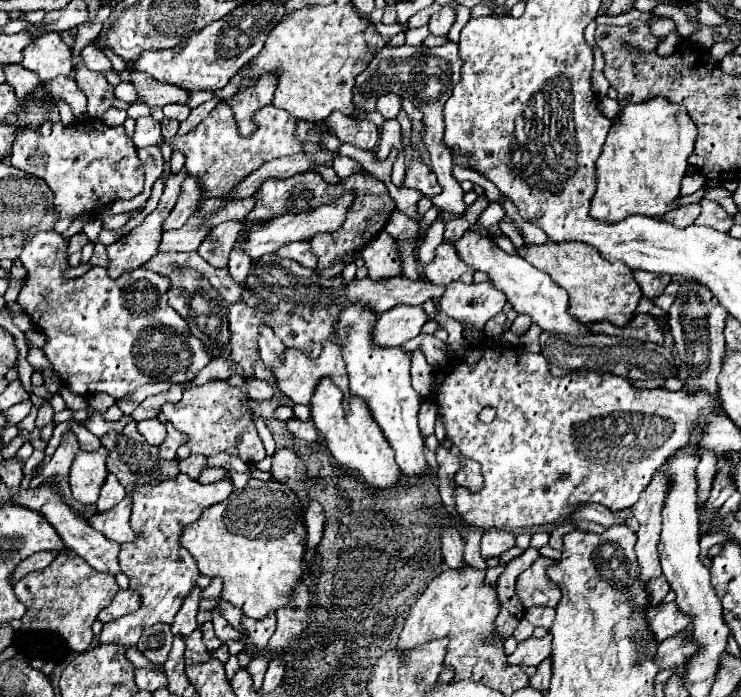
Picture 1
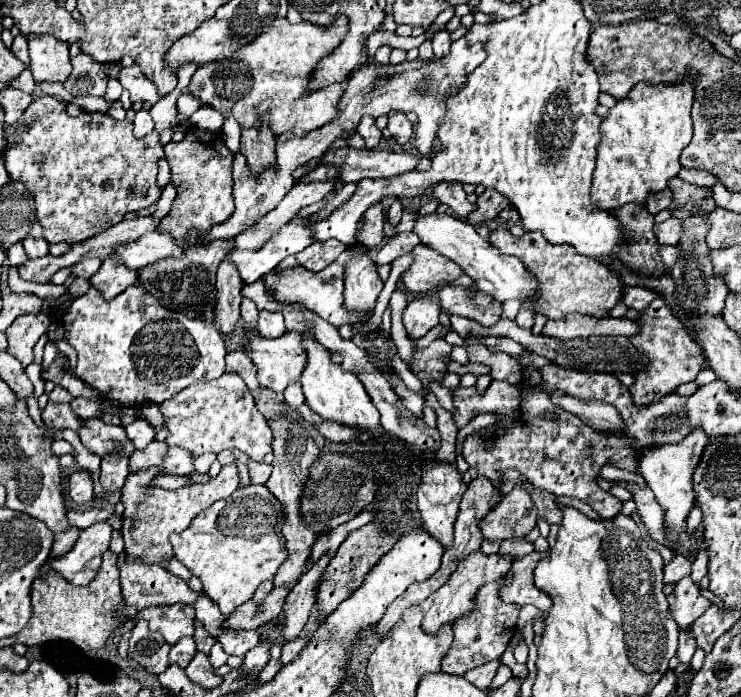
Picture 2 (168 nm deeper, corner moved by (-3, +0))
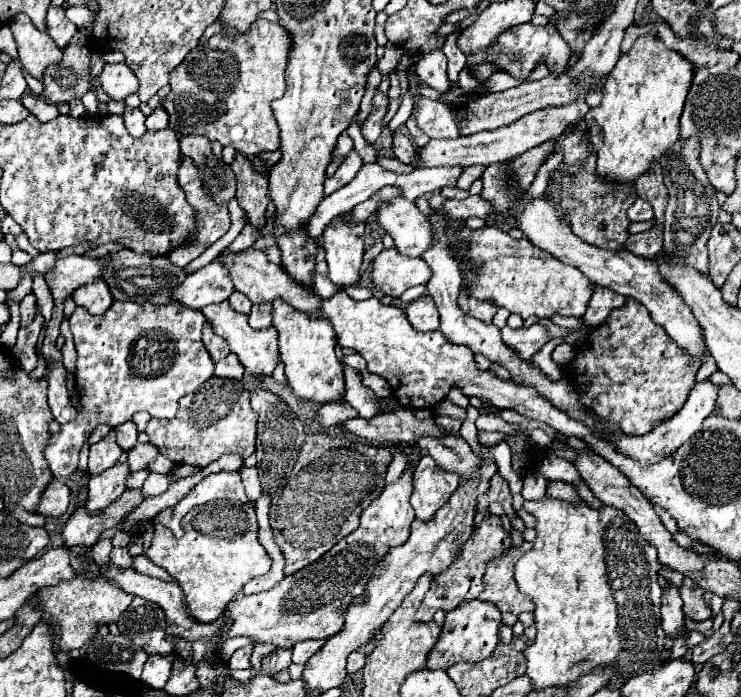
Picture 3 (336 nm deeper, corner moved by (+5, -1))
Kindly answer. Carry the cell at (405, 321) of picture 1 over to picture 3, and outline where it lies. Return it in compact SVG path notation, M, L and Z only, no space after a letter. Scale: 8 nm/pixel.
M419 297L411 301L405 309L405 315L413 329L417 331L435 331L439 329L439 313L435 303L431 303L431 297Z

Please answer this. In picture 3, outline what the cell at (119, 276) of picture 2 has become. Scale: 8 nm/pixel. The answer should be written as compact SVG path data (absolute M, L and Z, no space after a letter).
M103 279L75 289L71 297L75 299L77 305L85 307L91 315L103 315L107 311L107 307L111 307L111 303L113 303L113 295Z

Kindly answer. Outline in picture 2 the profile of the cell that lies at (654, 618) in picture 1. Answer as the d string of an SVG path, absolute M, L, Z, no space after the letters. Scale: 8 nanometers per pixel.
M681 578L673 592L667 596L669 606L671 606L671 618L681 626L691 626L709 606L711 602L707 598L701 596L699 586L689 578Z

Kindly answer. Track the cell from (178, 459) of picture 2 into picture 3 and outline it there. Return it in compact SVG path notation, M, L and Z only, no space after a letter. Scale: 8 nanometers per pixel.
M137 443L137 447L133 447L129 451L129 467L131 471L141 471L147 469L149 463L153 463L159 457L159 449L153 443Z

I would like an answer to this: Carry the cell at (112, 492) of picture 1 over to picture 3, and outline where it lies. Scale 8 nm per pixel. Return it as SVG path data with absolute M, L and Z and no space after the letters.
M111 431L99 443L91 445L91 453L89 453L89 473L91 475L101 475L105 469L117 465L117 461L119 461L121 455L123 455L123 449L117 445L115 433Z

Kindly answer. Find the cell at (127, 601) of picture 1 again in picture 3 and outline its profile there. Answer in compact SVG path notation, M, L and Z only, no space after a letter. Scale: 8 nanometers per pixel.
M113 547L113 551L111 551L111 563L119 569L131 569L133 559L135 557L129 553L127 547Z

